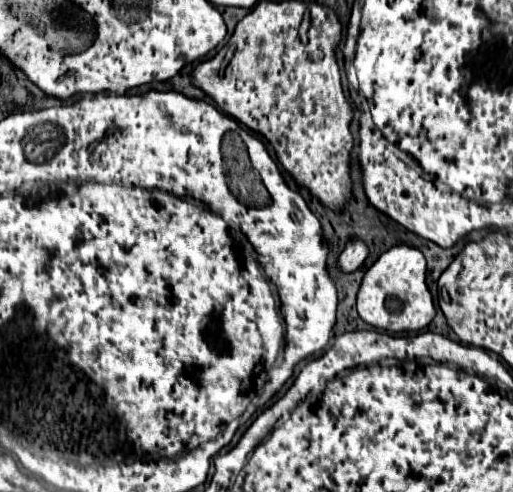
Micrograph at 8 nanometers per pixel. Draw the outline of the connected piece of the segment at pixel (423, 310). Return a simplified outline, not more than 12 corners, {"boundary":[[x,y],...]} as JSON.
{"boundary":[[401,244],[365,272],[361,320],[417,332],[435,316],[425,256]]}

